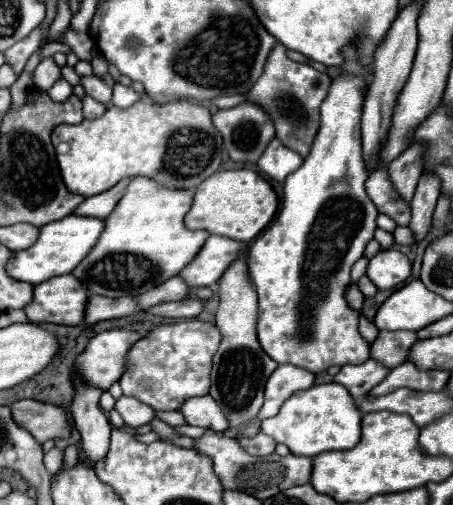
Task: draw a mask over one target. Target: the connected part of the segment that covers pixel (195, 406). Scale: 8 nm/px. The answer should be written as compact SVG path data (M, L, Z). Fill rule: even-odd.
M200 396L200 398L190 398L182 404L180 410L190 426L202 426L210 428L216 432L224 432L230 424L226 416L222 416L222 410L210 396Z

